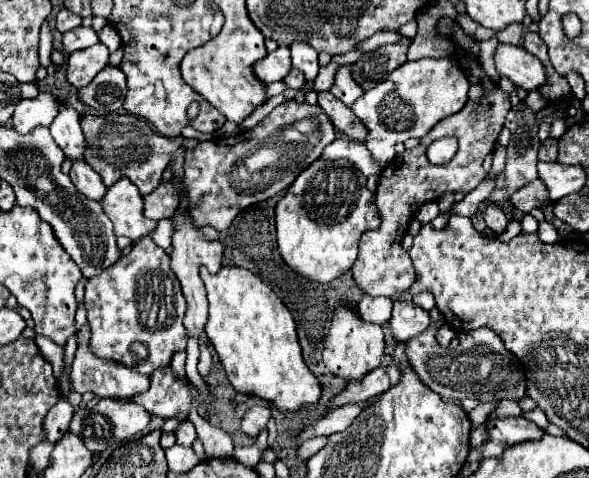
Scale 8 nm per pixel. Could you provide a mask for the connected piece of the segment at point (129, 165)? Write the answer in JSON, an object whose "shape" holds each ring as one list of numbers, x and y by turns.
{"shape":[[87,115,81,119,81,127,87,139,85,163,89,163,91,169,101,175,107,187,115,185,121,177,127,177,139,187,139,193,143,197,159,185,159,179,171,161,171,153,177,151,183,141,183,137,159,137,157,133,153,133,145,119,135,115,115,115,115,121,109,121,107,117]]}

